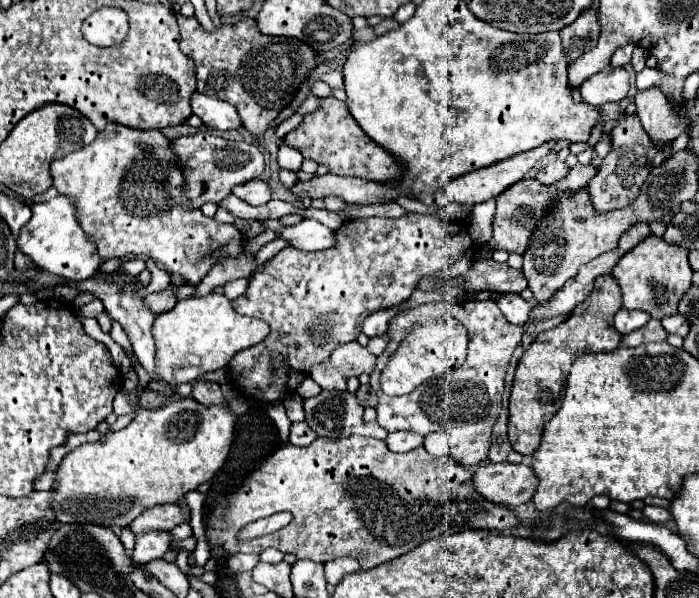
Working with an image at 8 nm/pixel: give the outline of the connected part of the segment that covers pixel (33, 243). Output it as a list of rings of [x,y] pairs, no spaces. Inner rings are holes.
[[[56,195],[46,203],[32,205],[32,219],[20,233],[18,247],[22,247],[22,251],[32,257],[40,269],[66,277],[70,281],[84,281],[92,277],[100,267],[96,243],[92,243],[82,231],[76,217],[76,203],[68,195]]]

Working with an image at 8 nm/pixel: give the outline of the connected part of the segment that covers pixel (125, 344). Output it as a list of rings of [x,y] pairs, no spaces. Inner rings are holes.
[[[116,321],[112,322],[112,329],[109,334],[112,339],[117,342],[124,350],[126,350],[129,354],[133,354],[132,345],[126,333],[123,331],[121,325]]]

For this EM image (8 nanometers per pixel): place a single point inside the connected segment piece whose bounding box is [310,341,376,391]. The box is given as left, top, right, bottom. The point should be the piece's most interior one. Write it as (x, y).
(350, 360)

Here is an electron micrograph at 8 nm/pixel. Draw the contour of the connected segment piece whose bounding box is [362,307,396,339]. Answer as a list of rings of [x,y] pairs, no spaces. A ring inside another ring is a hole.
[[[396,307],[392,309],[380,309],[378,313],[372,313],[364,325],[362,325],[362,333],[372,339],[372,337],[380,337],[388,331],[388,319],[392,317],[392,311],[396,311]]]

